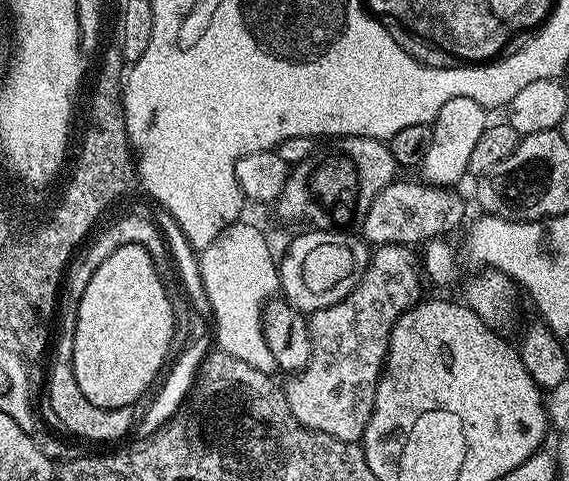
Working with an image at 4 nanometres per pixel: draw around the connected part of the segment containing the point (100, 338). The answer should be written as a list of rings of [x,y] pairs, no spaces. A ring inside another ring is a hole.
[[[128,244],[95,270],[95,278],[87,282],[83,298],[75,310],[73,329],[73,369],[75,382],[83,390],[87,402],[104,408],[128,408],[148,388],[153,388],[153,379],[166,367],[169,343],[173,334],[173,307],[161,276],[145,248]]]

